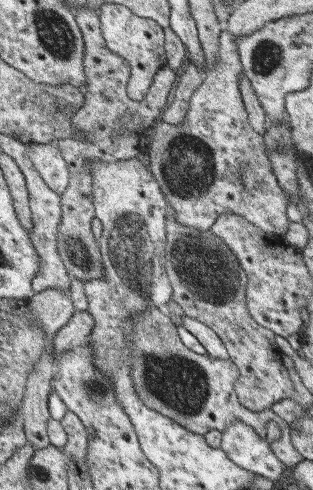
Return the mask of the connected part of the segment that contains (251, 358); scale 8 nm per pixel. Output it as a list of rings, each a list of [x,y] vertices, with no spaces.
[[[167,212],[167,218],[169,248],[165,248],[162,261],[172,286],[171,298],[186,316],[208,326],[224,344],[228,360],[239,370],[234,390],[241,396],[243,406],[259,412],[269,409],[274,402],[289,399],[294,388],[281,354],[276,350],[274,333],[259,326],[248,313],[245,304],[247,277],[238,259],[210,230],[194,232],[189,226],[177,224],[171,212]]]

